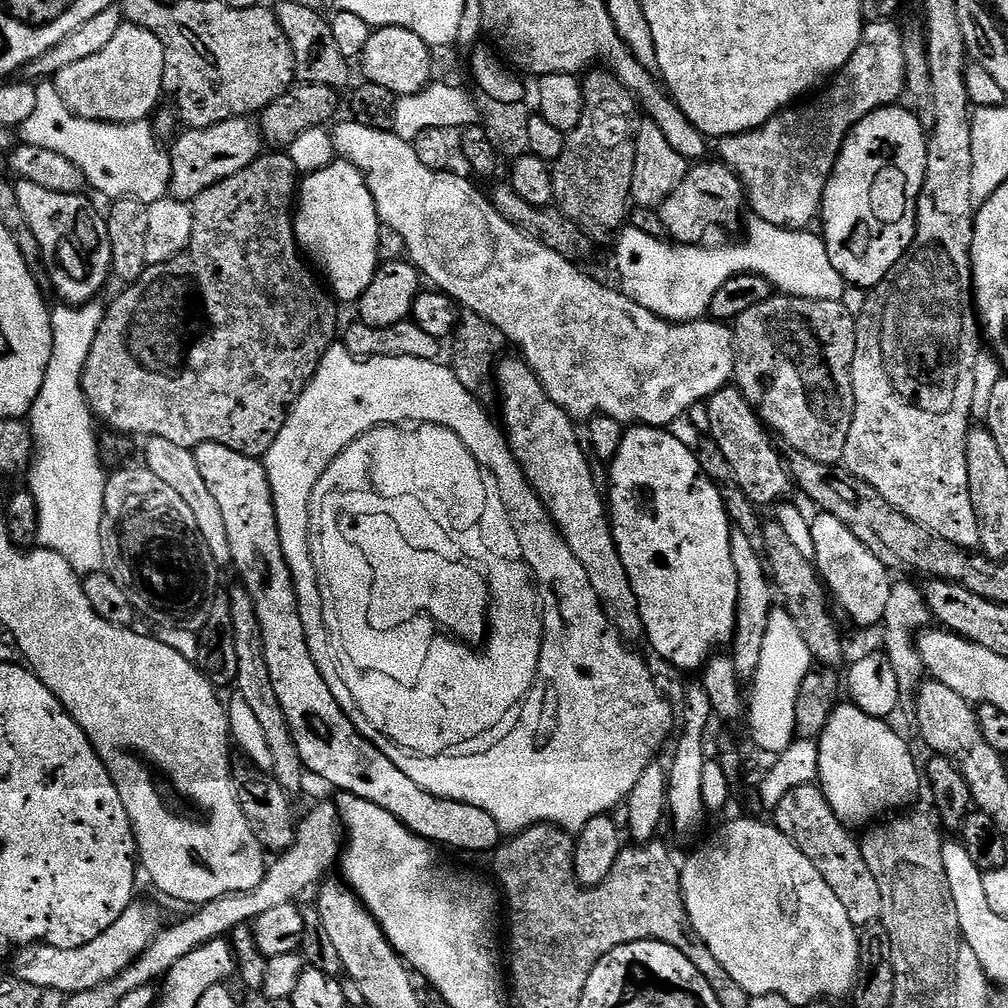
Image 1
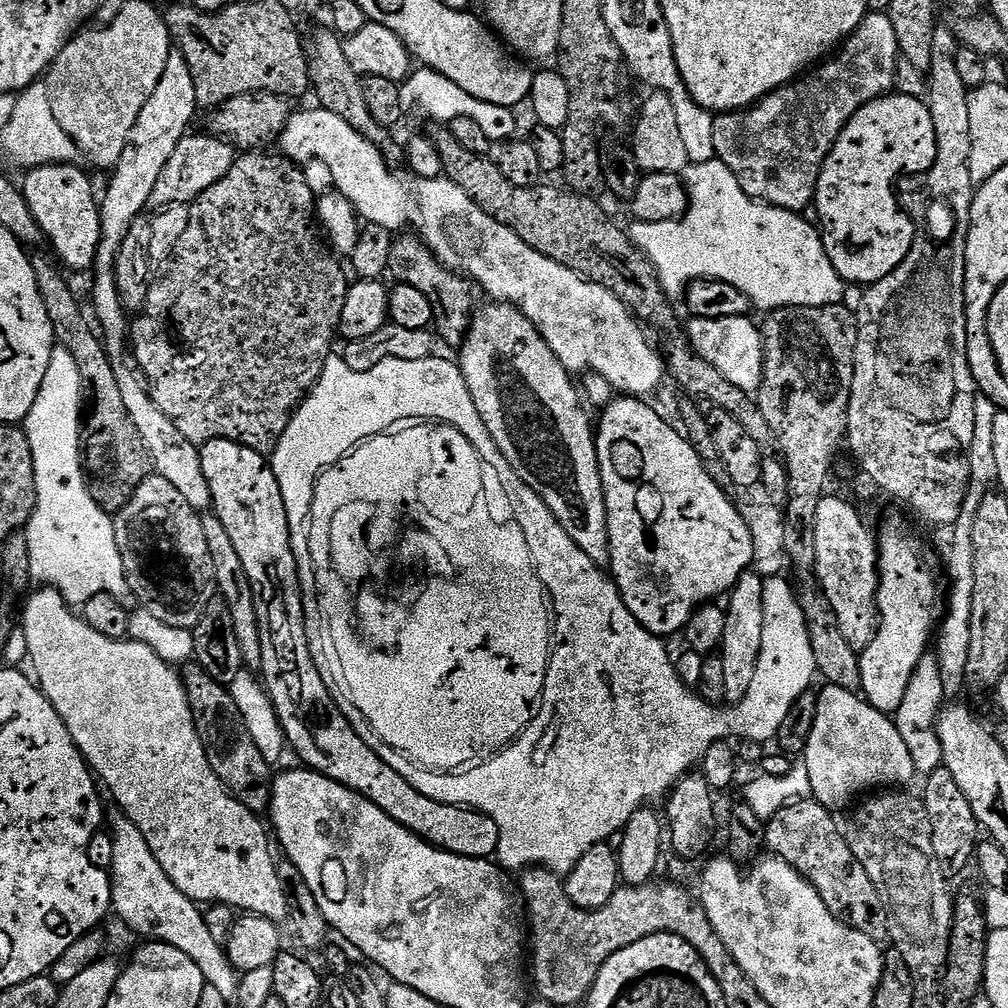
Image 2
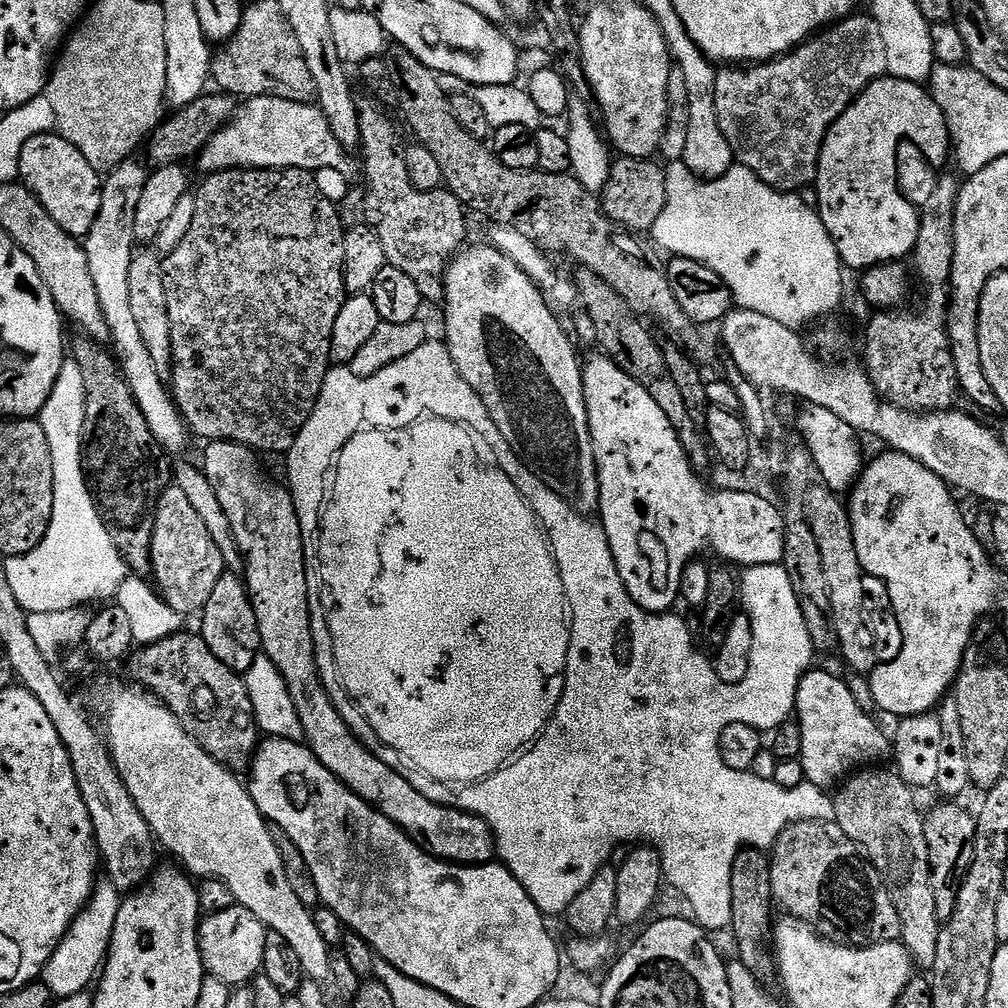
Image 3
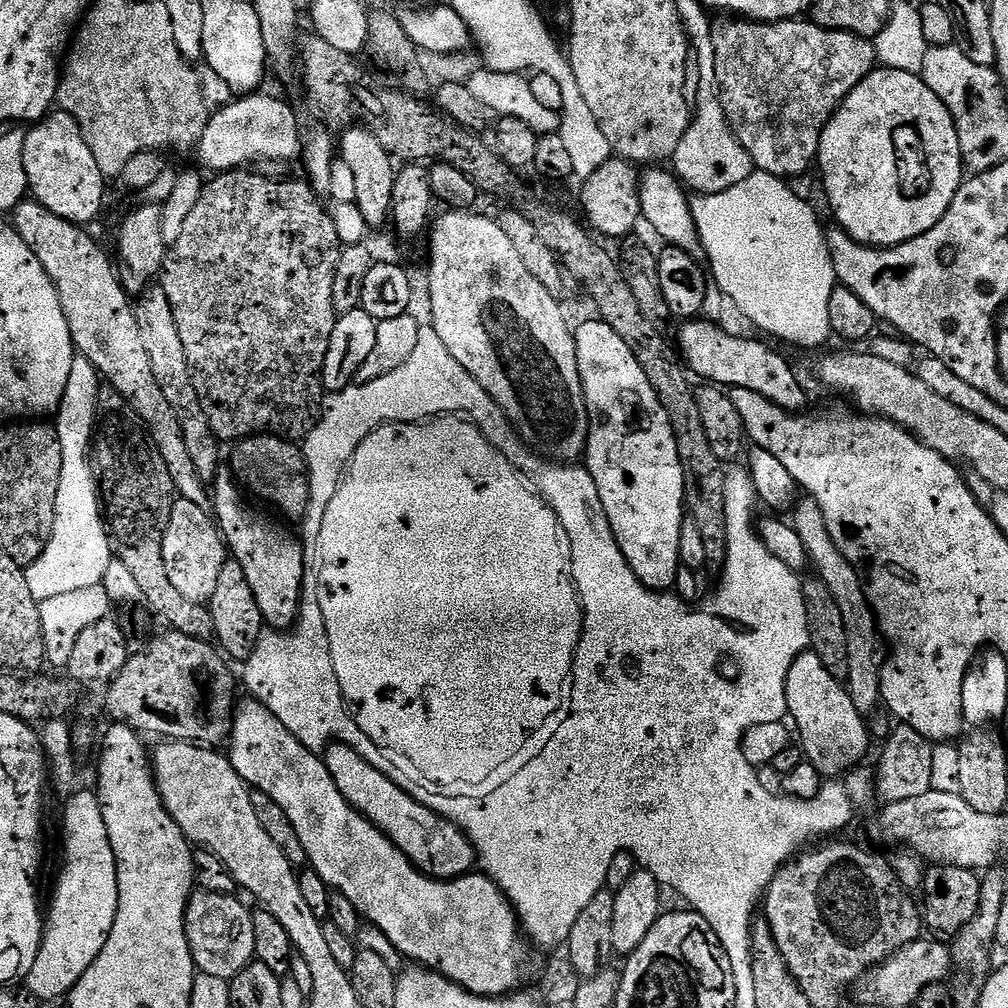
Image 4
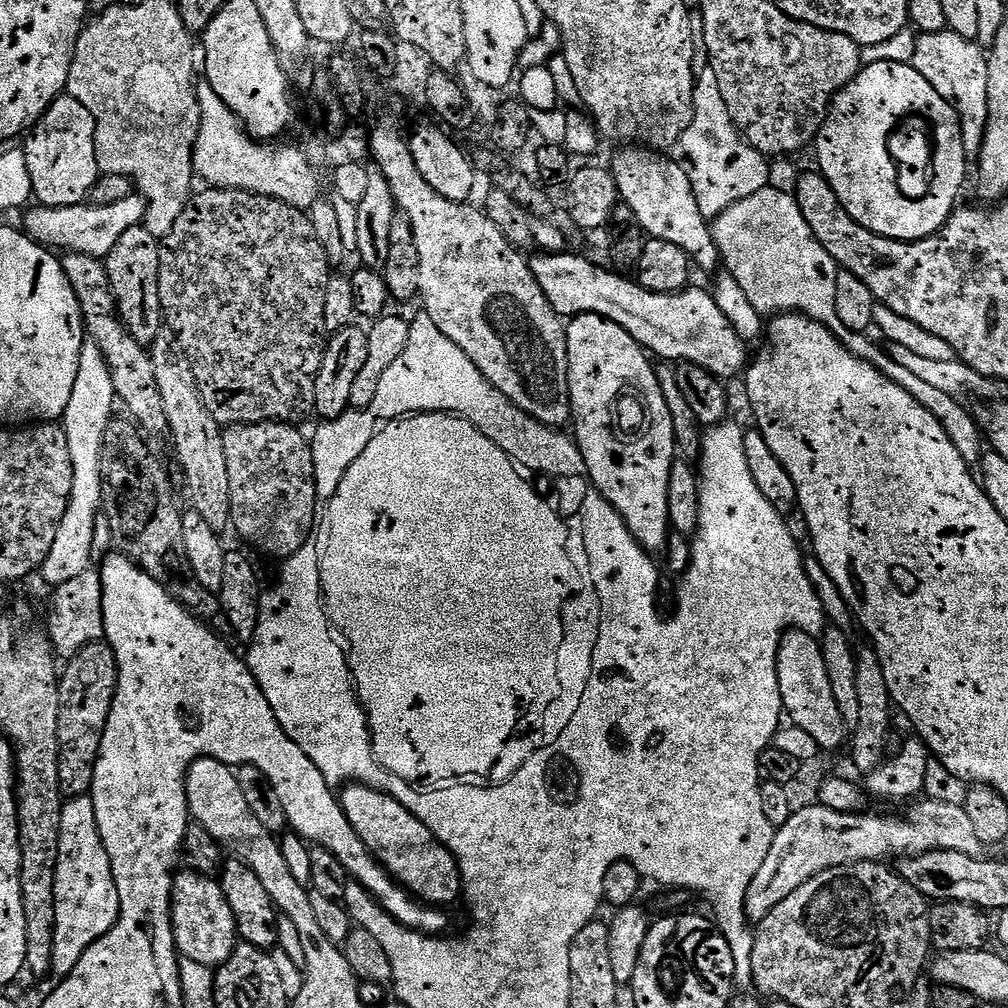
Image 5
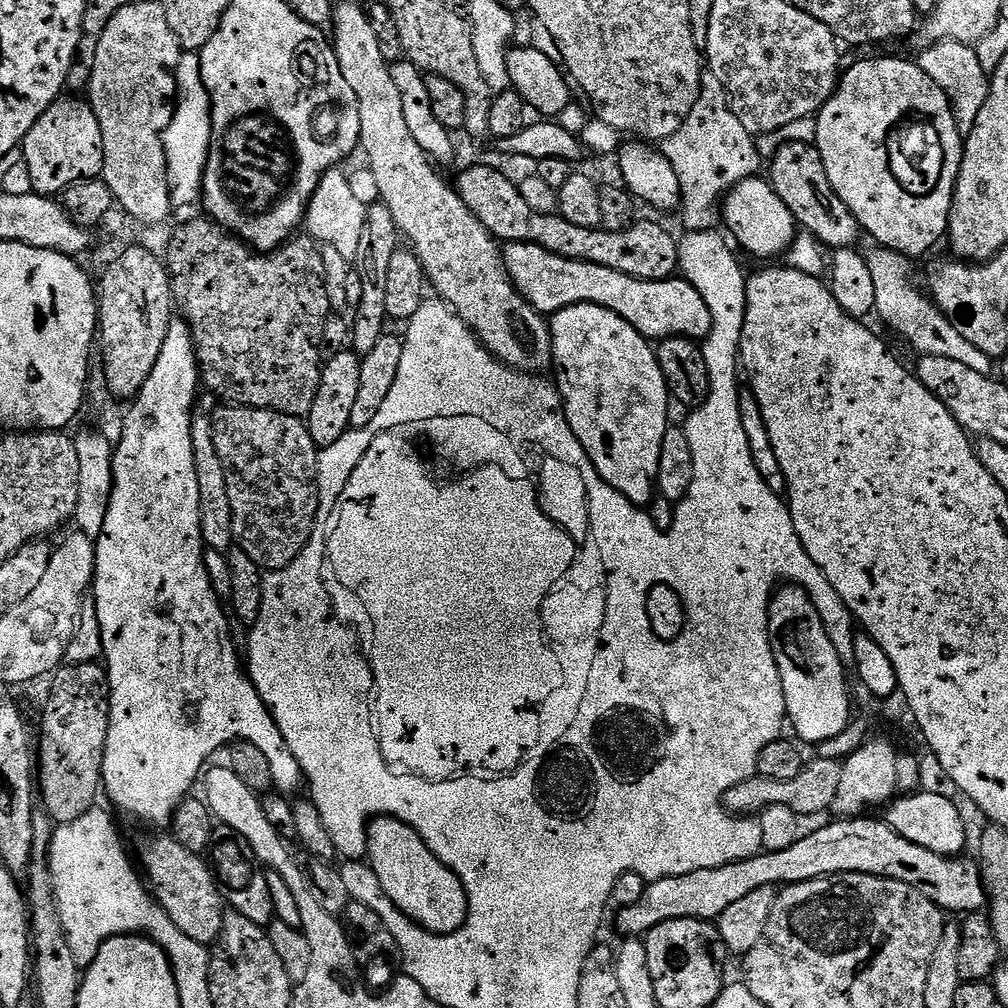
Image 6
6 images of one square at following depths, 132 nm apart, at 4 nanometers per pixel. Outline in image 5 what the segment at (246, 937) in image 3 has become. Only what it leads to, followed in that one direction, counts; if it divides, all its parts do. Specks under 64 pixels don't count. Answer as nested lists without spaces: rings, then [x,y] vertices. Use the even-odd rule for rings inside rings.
[[[191,870],[177,871],[172,887],[172,929],[177,953],[183,959],[213,970],[228,961],[236,949],[238,933],[234,910],[226,902],[219,879]]]

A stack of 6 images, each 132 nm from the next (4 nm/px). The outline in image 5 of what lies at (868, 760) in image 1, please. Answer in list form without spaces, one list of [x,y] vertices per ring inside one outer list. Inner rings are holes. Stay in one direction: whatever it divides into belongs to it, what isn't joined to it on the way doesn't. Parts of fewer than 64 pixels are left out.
[[[788,630],[780,639],[780,649],[776,659],[778,682],[784,710],[795,727],[806,730],[821,750],[836,748],[845,743],[846,729],[844,719],[834,702],[834,690],[830,690],[830,678],[826,675],[826,662],[822,658],[820,640],[808,630]]]

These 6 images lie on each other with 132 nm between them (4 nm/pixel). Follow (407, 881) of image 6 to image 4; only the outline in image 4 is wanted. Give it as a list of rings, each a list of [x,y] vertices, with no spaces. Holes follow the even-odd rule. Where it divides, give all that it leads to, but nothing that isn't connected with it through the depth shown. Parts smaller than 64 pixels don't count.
[[[332,742],[324,749],[322,759],[324,765],[328,767],[330,778],[334,778],[334,786],[338,786],[338,794],[346,798],[346,802],[355,812],[362,814],[378,830],[382,830],[382,834],[386,834],[386,838],[390,838],[394,846],[398,846],[398,850],[406,854],[408,861],[418,871],[423,872],[425,876],[432,876],[435,880],[457,880],[459,876],[467,876],[473,871],[476,864],[476,852],[460,827],[448,820],[443,820],[434,810],[418,802],[410,794],[406,794],[406,790],[400,789],[393,780],[386,778],[382,770],[374,770],[374,766],[370,766],[370,762],[366,762],[366,758],[358,754],[358,750],[339,742]]]

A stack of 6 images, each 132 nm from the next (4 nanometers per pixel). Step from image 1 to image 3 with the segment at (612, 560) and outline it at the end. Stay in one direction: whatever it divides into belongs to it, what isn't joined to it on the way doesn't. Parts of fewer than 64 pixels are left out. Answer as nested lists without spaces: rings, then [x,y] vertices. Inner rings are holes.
[[[480,244],[477,248],[467,248],[465,247],[453,259],[444,274],[442,309],[444,308],[445,337],[443,336],[443,339],[450,350],[454,366],[458,370],[458,374],[462,374],[462,378],[466,378],[466,382],[478,394],[478,398],[482,398],[490,418],[494,418],[494,426],[498,426],[502,438],[506,438],[506,442],[510,442],[510,446],[518,459],[538,478],[542,478],[542,482],[546,482],[546,486],[550,486],[550,490],[554,490],[554,494],[558,494],[563,498],[574,511],[581,514],[595,513],[600,506],[600,483],[598,482],[596,459],[594,458],[592,439],[588,429],[588,415],[586,414],[586,402],[584,401],[584,374],[581,357],[576,357],[576,352],[578,352],[577,345],[574,343],[573,337],[567,336],[566,333],[562,332],[560,320],[558,316],[555,316],[557,313],[550,307],[545,293],[533,283],[531,278],[509,256],[502,254],[500,249],[495,246],[487,248],[486,245]]]

